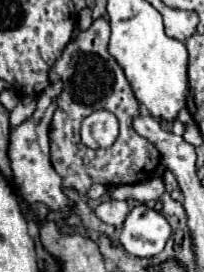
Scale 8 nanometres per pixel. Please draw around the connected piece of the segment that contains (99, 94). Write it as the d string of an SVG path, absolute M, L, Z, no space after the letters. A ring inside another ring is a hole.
M101 17L93 21L93 25L87 31L81 31L77 39L69 41L61 59L51 69L51 79L49 79L55 81L59 77L65 81L63 95L59 95L59 107L53 115L53 129L49 133L51 163L63 179L63 187L75 189L81 195L87 193L91 183L127 185L127 183L139 183L151 179L161 159L155 147L147 139L137 135L135 129L131 127L131 119L139 115L137 99L131 91L129 81L125 79L123 69L107 51L109 35L111 35L111 27L107 19ZM97 109L107 109L119 119L119 137L109 149L89 149L81 143L79 137L81 121L87 115L91 115L91 111Z

